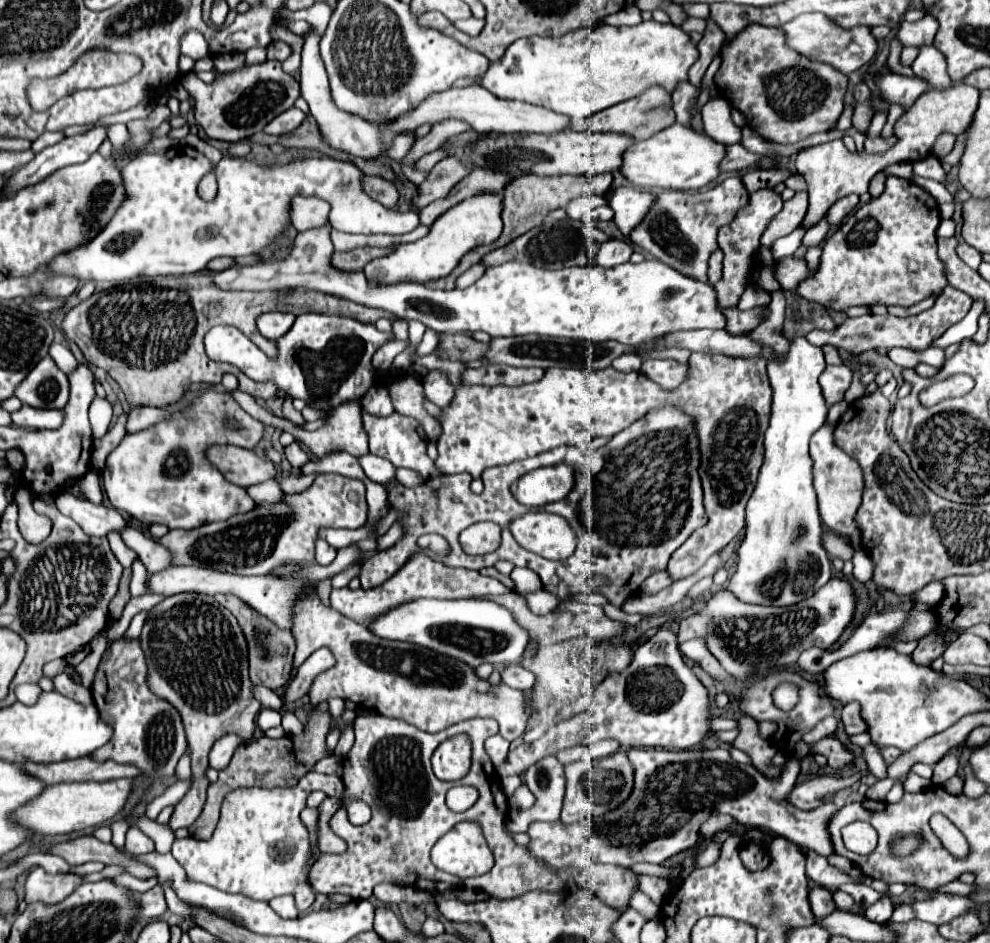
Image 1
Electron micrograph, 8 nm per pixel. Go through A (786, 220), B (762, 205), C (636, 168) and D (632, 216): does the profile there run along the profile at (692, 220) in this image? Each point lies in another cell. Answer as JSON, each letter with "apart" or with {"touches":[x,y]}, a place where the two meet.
{"A":"apart","B":{"touches":[731,220]},"C":{"touches":[680,190]},"D":{"touches":[645,213]}}

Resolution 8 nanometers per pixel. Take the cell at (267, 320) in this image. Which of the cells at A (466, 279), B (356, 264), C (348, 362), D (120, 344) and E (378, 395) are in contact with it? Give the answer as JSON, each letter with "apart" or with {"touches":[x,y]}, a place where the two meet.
{"A":"apart","B":"apart","C":{"touches":[288,330]},"D":{"touches":[278,311]},"E":"apart"}

